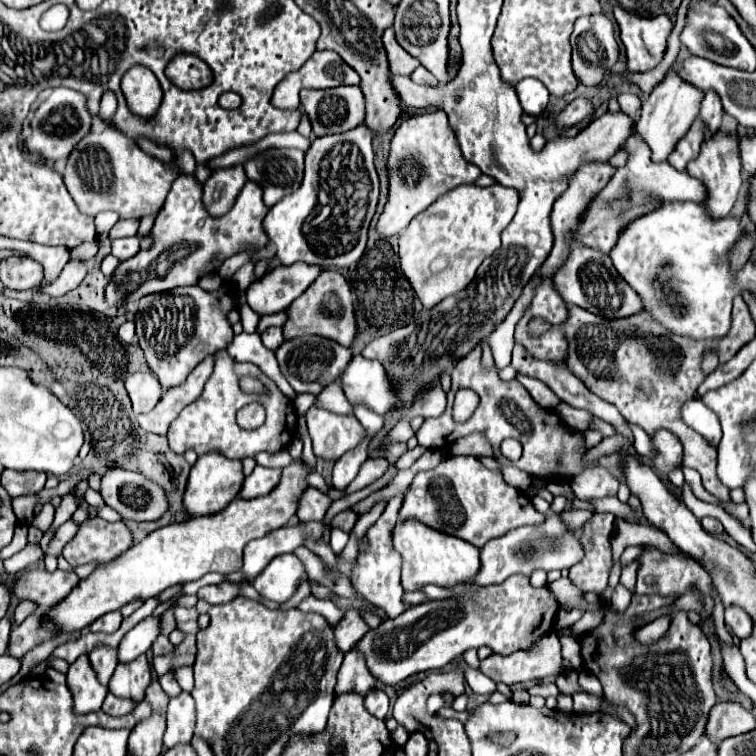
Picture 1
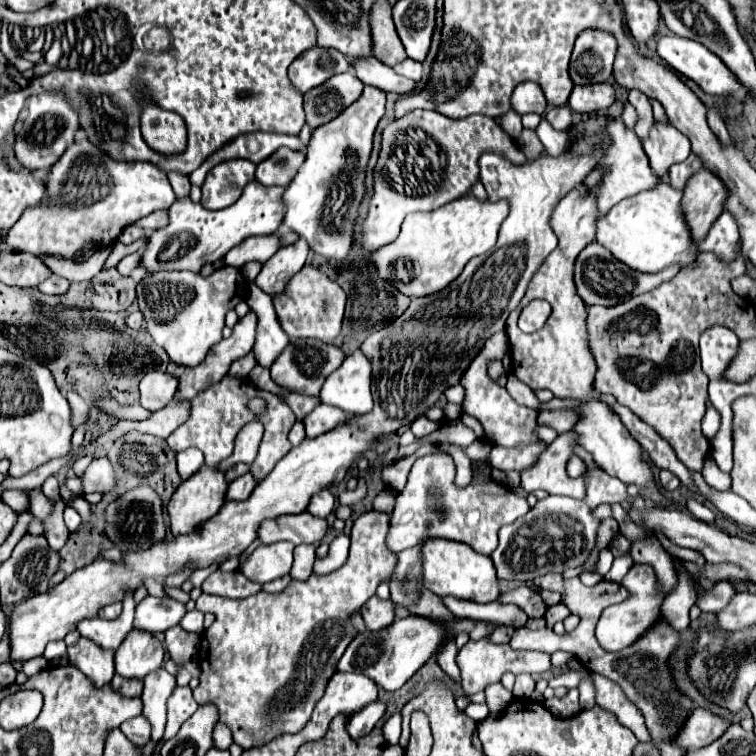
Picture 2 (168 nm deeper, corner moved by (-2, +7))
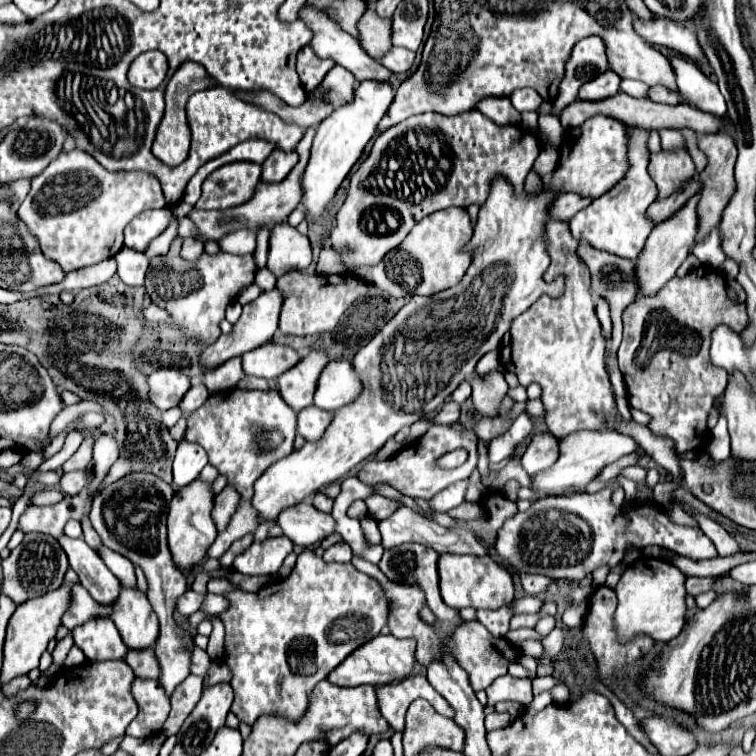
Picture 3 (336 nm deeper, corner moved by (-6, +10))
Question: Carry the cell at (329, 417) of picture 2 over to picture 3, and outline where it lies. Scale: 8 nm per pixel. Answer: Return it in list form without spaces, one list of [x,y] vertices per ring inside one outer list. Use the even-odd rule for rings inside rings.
[[[317,406],[303,408],[297,414],[297,432],[305,440],[317,440],[331,424],[331,418],[333,418],[333,412],[327,412],[323,408],[317,408]]]

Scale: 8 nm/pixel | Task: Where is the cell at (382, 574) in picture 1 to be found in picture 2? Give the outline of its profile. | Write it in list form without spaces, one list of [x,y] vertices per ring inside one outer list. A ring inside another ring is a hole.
[[[367,511],[359,515],[351,531],[351,551],[347,563],[327,575],[311,573],[309,579],[293,579],[289,587],[281,593],[257,593],[245,599],[227,599],[219,595],[201,593],[197,599],[197,609],[215,615],[215,623],[203,633],[197,661],[201,667],[201,683],[193,691],[199,705],[213,703],[219,709],[219,721],[227,723],[233,731],[233,741],[243,749],[251,749],[279,737],[283,733],[297,733],[309,721],[317,701],[337,669],[337,661],[343,651],[355,639],[357,629],[351,623],[351,615],[375,595],[377,585],[383,577],[391,577],[397,555],[385,545],[389,531],[389,515]]]

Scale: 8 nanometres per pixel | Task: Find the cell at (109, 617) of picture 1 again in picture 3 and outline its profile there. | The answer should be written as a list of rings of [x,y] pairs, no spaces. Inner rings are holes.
[[[63,536],[63,540],[59,542],[69,556],[69,566],[77,572],[79,582],[85,590],[89,590],[93,600],[99,600],[99,604],[113,606],[119,598],[121,584],[115,574],[103,564],[99,554],[91,550],[83,538],[73,540],[69,536]]]

